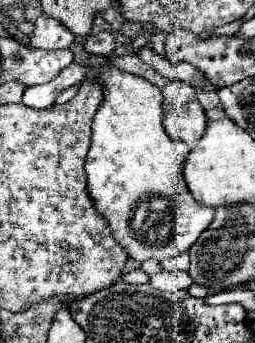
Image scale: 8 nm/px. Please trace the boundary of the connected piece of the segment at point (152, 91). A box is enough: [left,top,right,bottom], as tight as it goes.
[86,54,214,262]

